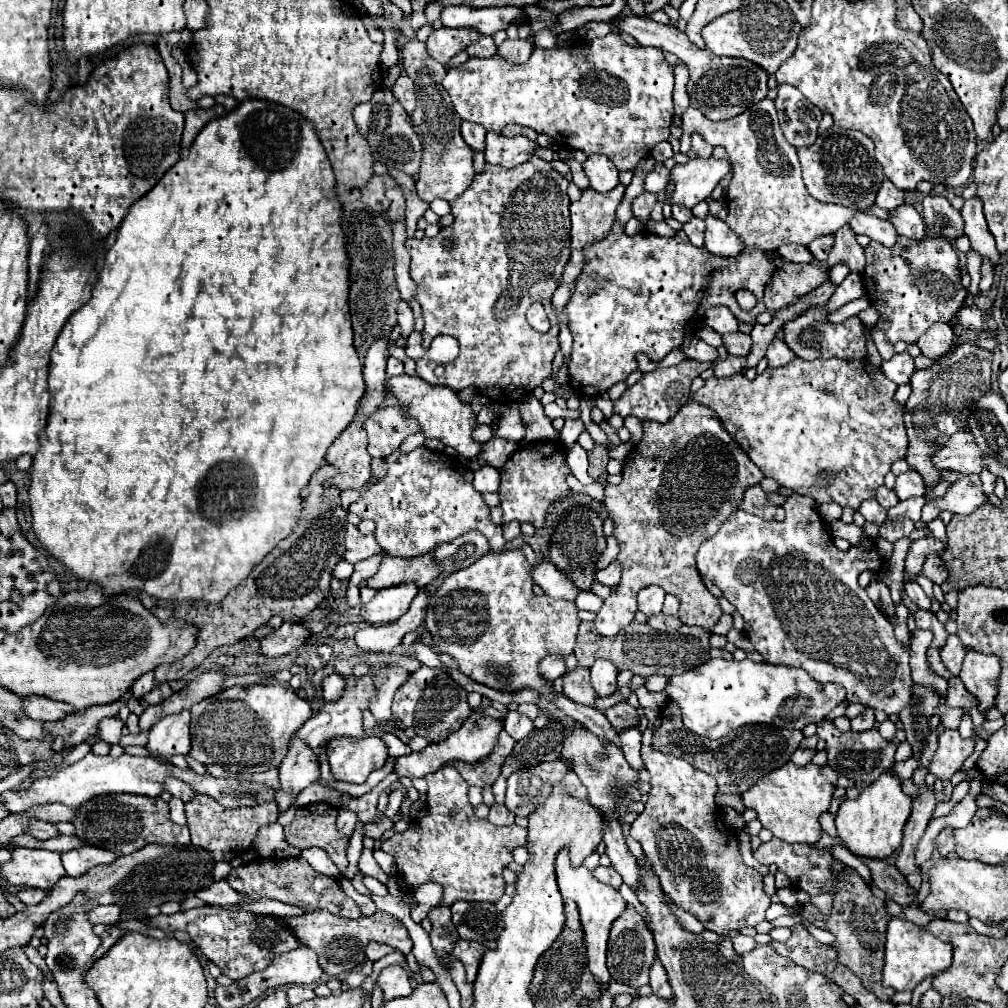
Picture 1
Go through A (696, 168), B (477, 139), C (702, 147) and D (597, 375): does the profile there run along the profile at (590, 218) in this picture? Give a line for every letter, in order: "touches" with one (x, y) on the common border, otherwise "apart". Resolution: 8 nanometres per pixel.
A: apart
B: apart
C: apart
D: touches (599, 238)

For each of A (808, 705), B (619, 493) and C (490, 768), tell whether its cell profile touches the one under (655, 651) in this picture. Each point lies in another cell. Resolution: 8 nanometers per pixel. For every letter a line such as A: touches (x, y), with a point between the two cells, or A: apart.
A: touches (690, 669)
B: touches (612, 635)
C: apart

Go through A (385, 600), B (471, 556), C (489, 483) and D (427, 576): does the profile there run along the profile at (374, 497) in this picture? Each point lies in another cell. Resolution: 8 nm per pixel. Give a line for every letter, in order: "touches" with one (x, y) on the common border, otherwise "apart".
A: apart
B: touches (464, 533)
C: touches (473, 484)
D: touches (407, 557)

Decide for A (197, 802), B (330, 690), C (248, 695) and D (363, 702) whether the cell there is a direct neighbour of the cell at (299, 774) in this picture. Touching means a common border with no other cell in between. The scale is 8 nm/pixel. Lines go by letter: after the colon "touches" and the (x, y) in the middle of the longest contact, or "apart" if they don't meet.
A: touches (277, 807)
B: apart
C: touches (284, 756)
D: touches (308, 749)

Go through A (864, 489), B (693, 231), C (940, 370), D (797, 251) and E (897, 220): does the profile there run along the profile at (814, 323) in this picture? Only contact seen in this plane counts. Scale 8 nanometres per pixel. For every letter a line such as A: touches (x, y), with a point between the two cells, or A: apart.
A: touches (829, 358)
B: apart
C: apart
D: apart
E: apart

